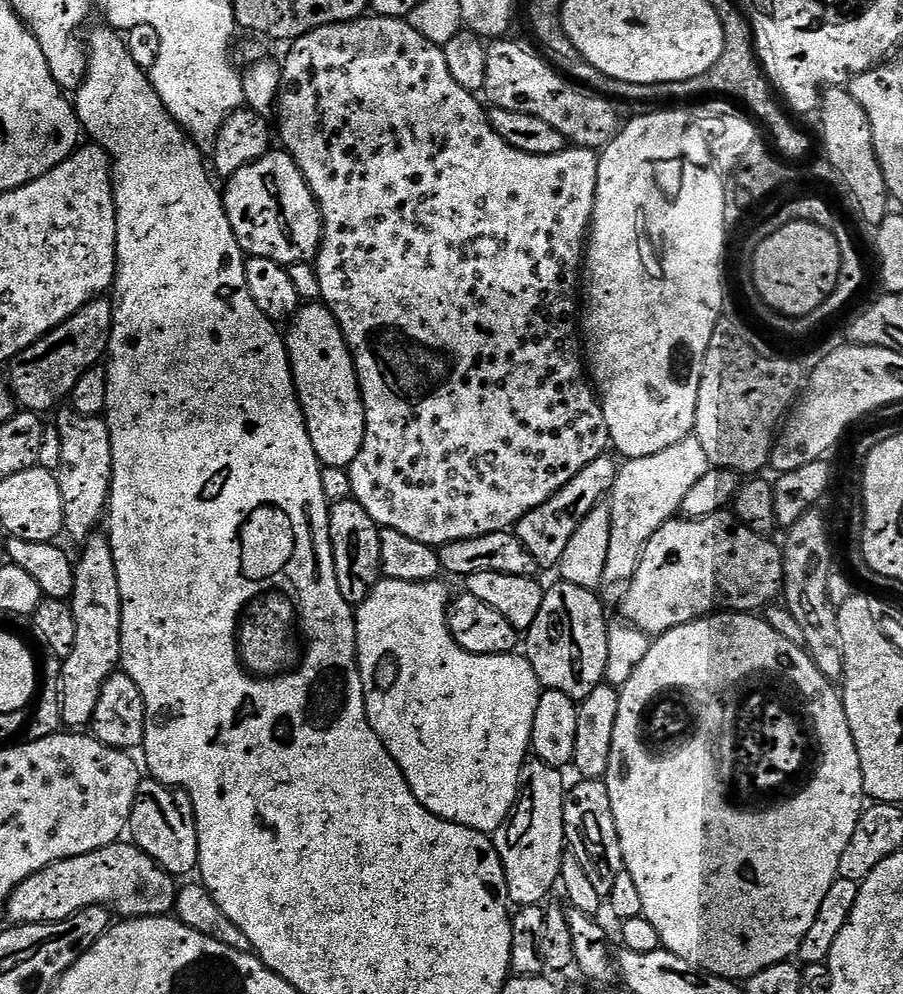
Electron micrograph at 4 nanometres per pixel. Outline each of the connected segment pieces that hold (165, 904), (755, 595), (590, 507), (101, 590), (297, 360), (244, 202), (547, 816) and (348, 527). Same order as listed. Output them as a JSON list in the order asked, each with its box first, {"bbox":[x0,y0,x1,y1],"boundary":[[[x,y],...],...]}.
[{"bbox":[7,842,177,926],"boundary":[[[117,842],[90,854],[59,860],[26,878],[8,900],[7,923],[12,926],[53,924],[84,908],[97,906],[111,906],[114,912],[116,907],[120,918],[166,916],[176,907],[177,891],[177,877],[171,876],[165,868],[159,868],[154,858],[131,842]]]},{"bbox":[618,510,784,638],"boundary":[[[728,510],[697,520],[670,519],[646,542],[638,570],[618,601],[620,612],[638,631],[645,632],[640,634],[655,638],[678,626],[713,615],[717,610],[745,614],[763,610],[775,601],[772,600],[775,596],[777,599],[781,595],[784,583],[784,554],[781,545],[774,541],[754,534],[754,530],[741,524]]]},{"bbox":[514,454,618,569],"boundary":[[[605,454],[594,458],[594,462],[586,465],[573,480],[566,482],[566,486],[562,486],[550,499],[530,510],[530,514],[526,514],[517,522],[514,529],[516,537],[522,542],[522,546],[526,546],[526,550],[530,550],[541,569],[555,569],[559,565],[562,554],[566,552],[566,546],[570,544],[570,538],[574,538],[586,514],[596,509],[611,493],[618,467],[617,457],[611,455]]]},{"bbox":[60,534,122,730],"boundary":[[[93,534],[83,541],[80,560],[75,561],[74,590],[70,603],[74,610],[74,650],[63,660],[60,669],[60,705],[62,706],[63,727],[68,730],[84,730],[94,718],[94,706],[98,706],[98,694],[106,678],[120,668],[120,651],[122,650],[122,594],[118,590],[118,570],[114,566],[114,554],[107,535]]]},{"bbox":[286,302,366,468],"boundary":[[[308,302],[297,308],[296,315],[291,317],[290,323],[286,328],[286,343],[288,346],[288,361],[292,363],[292,377],[296,383],[296,397],[300,399],[300,405],[304,411],[304,420],[308,424],[308,433],[310,434],[310,442],[314,446],[314,454],[318,454],[321,465],[326,468],[347,468],[354,462],[354,458],[358,456],[362,448],[362,438],[366,434],[366,414],[364,413],[364,403],[360,397],[360,383],[356,377],[356,367],[352,361],[352,351],[348,349],[348,343],[344,340],[344,335],[340,329],[340,324],[333,316],[332,311],[324,307],[320,302]]]},{"bbox":[222,150,320,265],"boundary":[[[270,150],[262,158],[250,162],[250,166],[242,166],[234,175],[227,177],[223,185],[222,195],[226,218],[230,218],[230,226],[234,230],[234,238],[243,250],[245,257],[257,256],[270,258],[270,262],[282,265],[297,264],[303,260],[315,261],[316,251],[320,248],[320,207],[306,182],[306,178],[298,170],[291,156],[283,150]]]},{"bbox":[494,758,565,905],"boundary":[[[529,758],[520,771],[520,795],[504,827],[494,834],[494,843],[504,867],[508,899],[513,905],[543,905],[552,887],[560,884],[560,867],[564,861],[565,773],[546,762]]]},{"bbox":[328,499,382,606],"boundary":[[[354,499],[338,500],[329,507],[328,525],[330,526],[330,546],[334,554],[334,574],[338,578],[338,590],[342,590],[342,598],[353,606],[358,606],[368,597],[370,590],[382,578],[380,570],[380,525],[362,510],[360,503]]]}]

